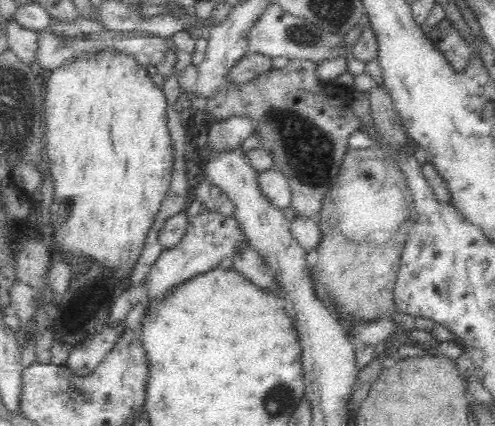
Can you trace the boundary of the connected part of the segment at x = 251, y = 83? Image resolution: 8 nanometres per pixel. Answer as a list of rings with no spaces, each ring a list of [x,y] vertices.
[[[293,60],[290,61],[286,68],[271,68],[270,70],[260,73],[253,79],[246,82],[237,83],[228,81],[211,100],[207,101],[206,106],[206,111],[211,113],[218,121],[234,117],[243,117],[252,123],[254,134],[259,138],[260,146],[271,156],[274,167],[285,174],[291,192],[291,201],[289,206],[296,211],[296,215],[307,217],[317,217],[319,215],[319,211],[322,206],[322,198],[325,197],[327,190],[333,183],[335,183],[335,181],[337,181],[337,177],[339,177],[339,169],[341,169],[343,159],[345,159],[347,149],[349,149],[349,146],[347,146],[349,137],[351,137],[355,131],[360,131],[362,125],[361,118],[357,116],[357,113],[351,104],[352,101],[355,101],[354,93],[356,90],[354,87],[348,87],[345,84],[337,83],[336,79],[325,79],[321,78],[321,76],[317,76],[317,67],[319,65],[321,65],[321,62],[315,62],[315,60]]]

